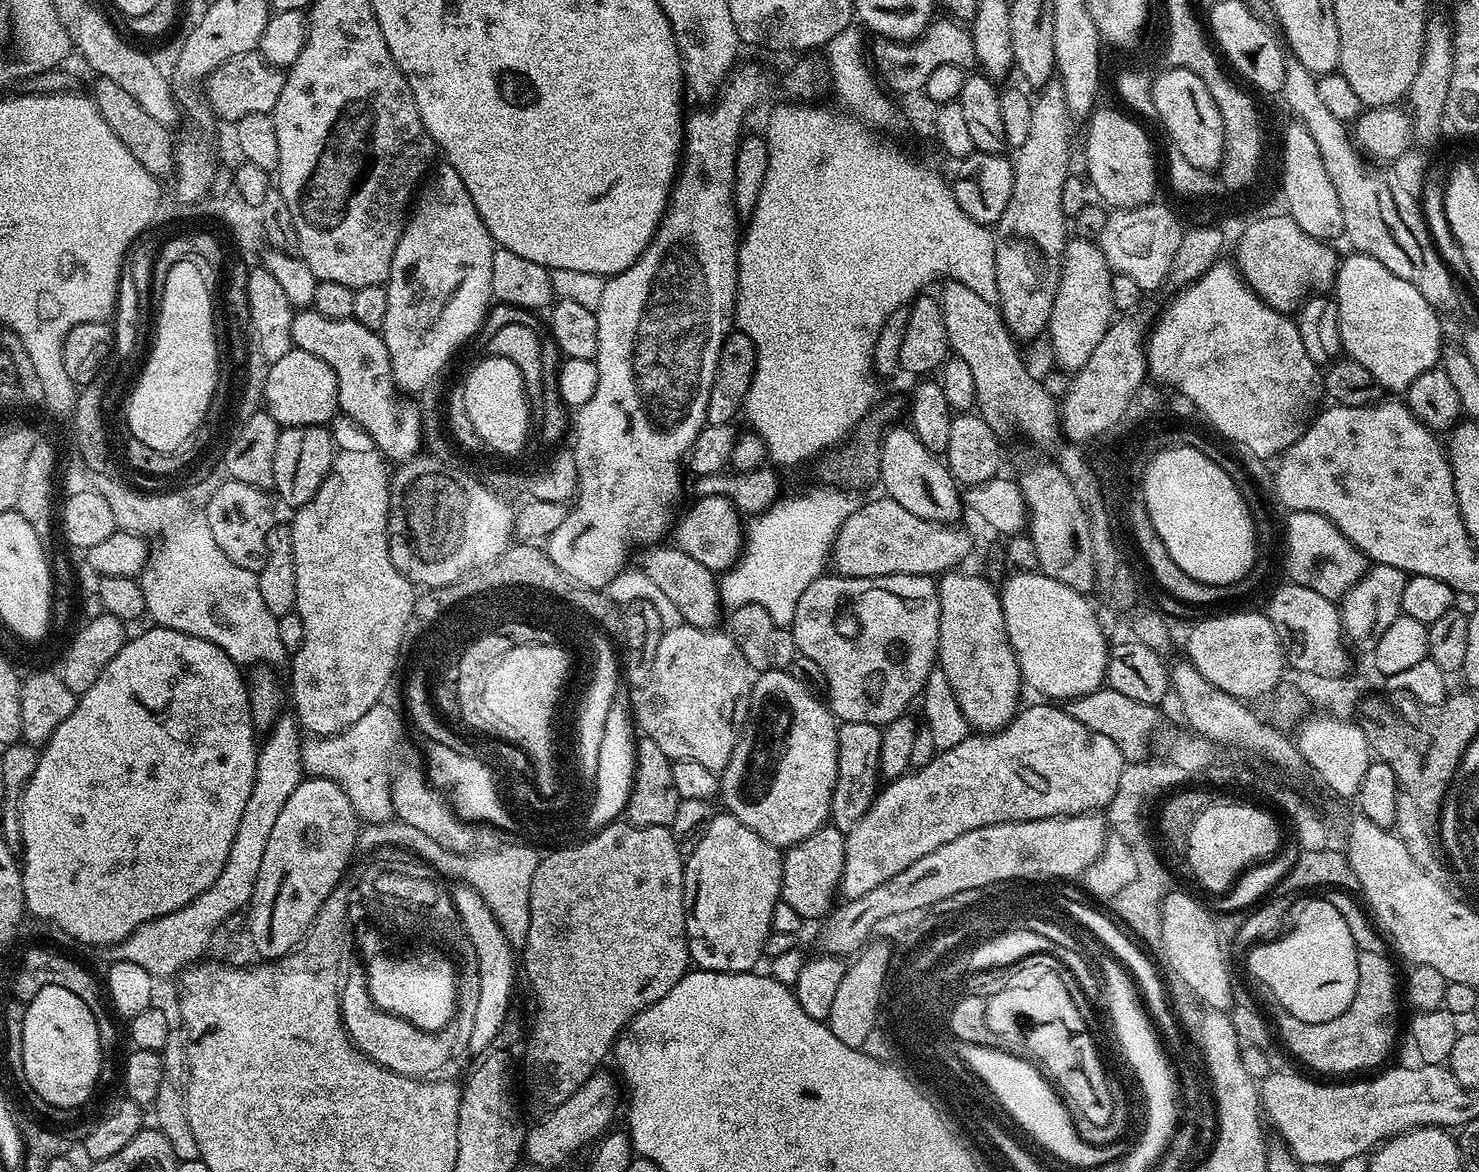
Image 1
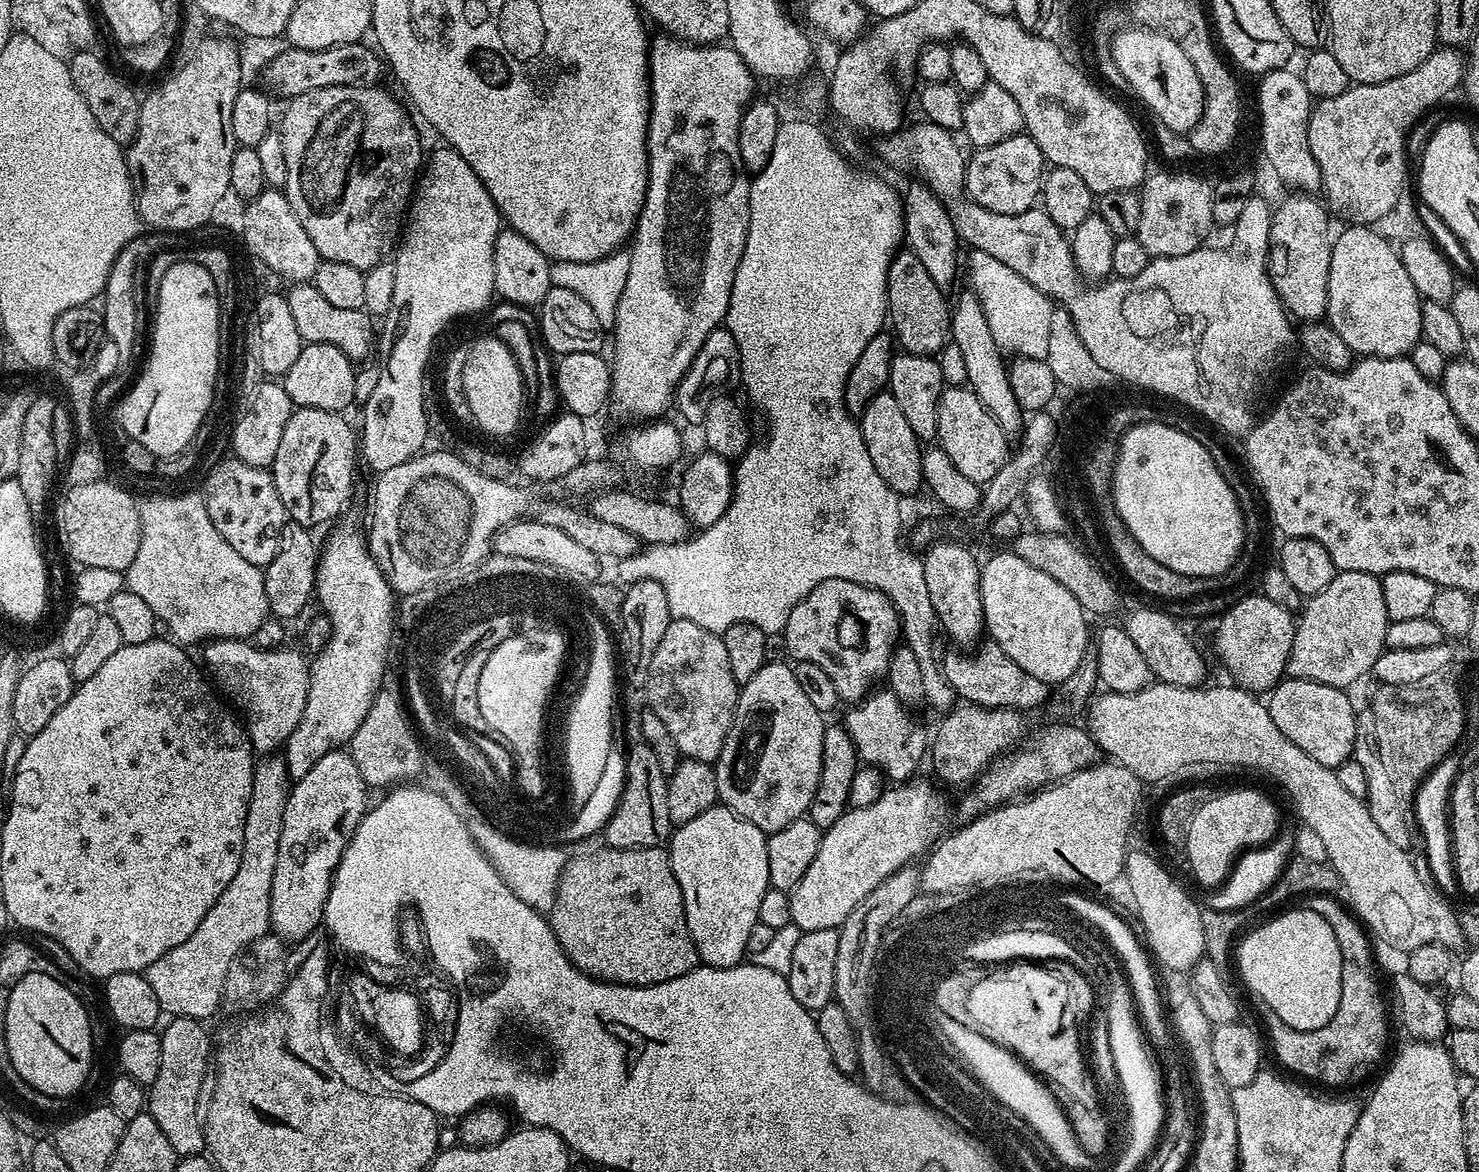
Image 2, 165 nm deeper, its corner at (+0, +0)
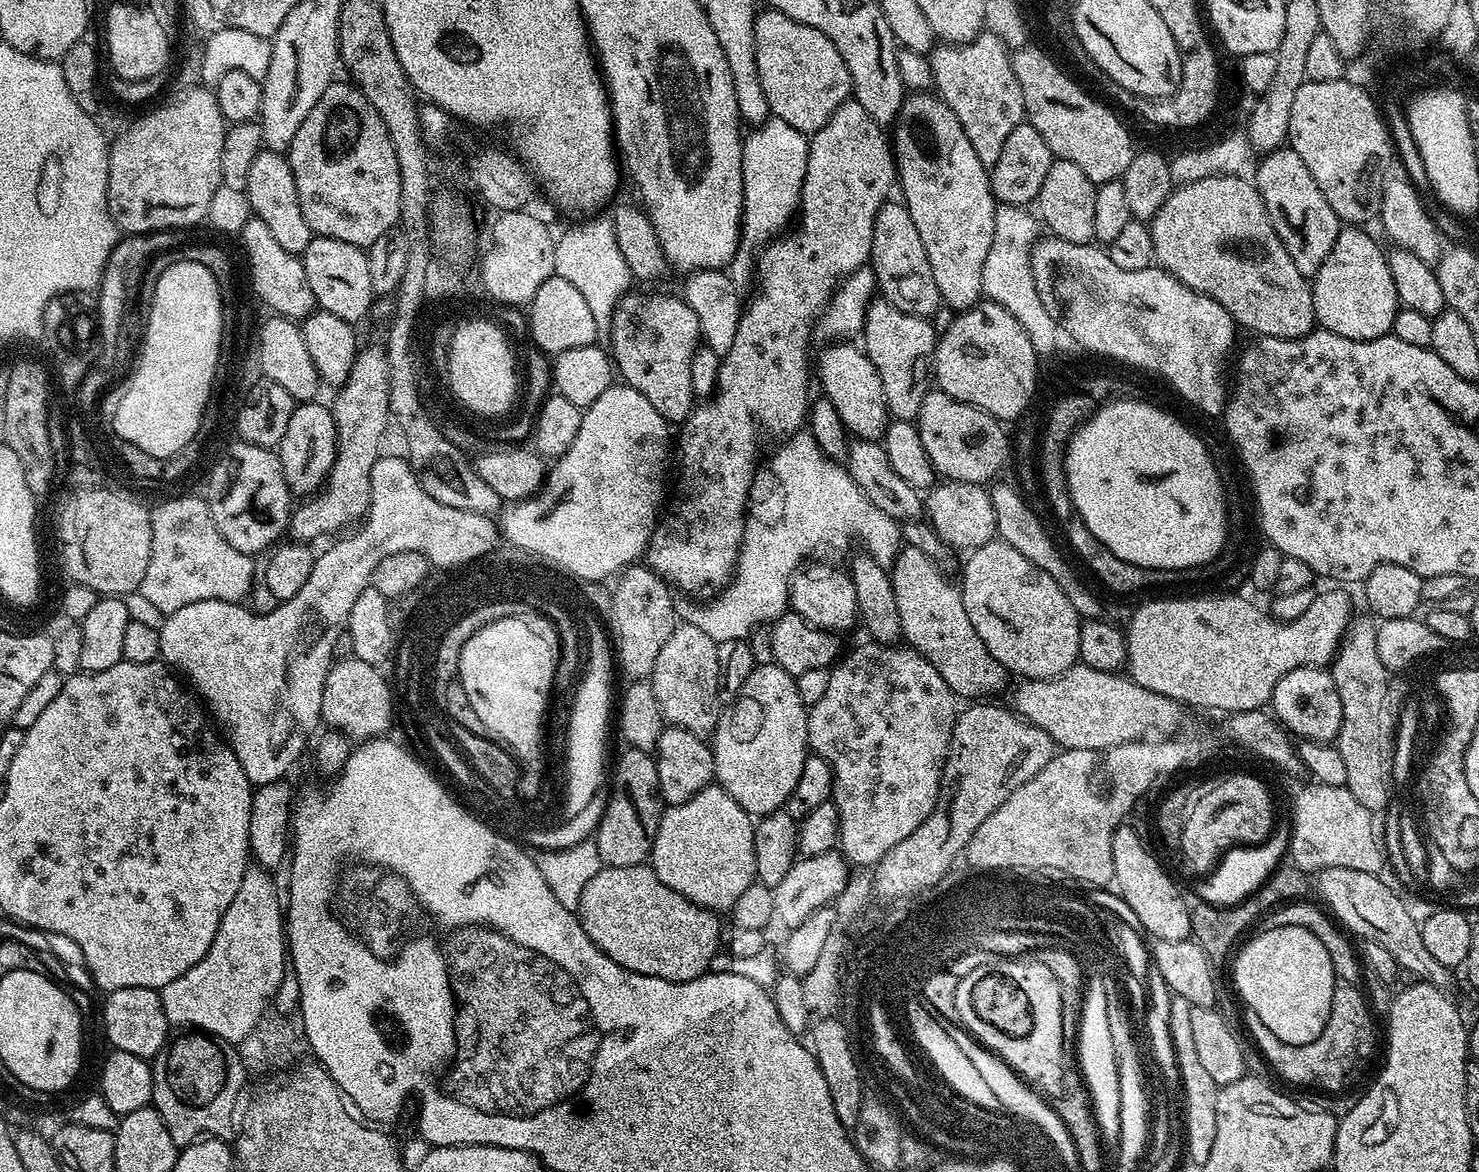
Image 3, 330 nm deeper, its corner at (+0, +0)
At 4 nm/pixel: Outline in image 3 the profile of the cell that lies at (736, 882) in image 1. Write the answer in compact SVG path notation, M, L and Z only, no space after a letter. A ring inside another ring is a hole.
M709 786L694 798L665 807L652 843L650 866L678 894L717 914L731 913L734 902L756 880L754 820L726 789Z

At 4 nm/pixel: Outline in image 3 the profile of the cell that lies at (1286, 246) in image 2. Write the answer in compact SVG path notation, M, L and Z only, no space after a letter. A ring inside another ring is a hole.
M1277 146L1259 159L1254 183L1264 199L1266 214L1286 246L1286 254L1294 258L1294 266L1298 266L1302 275L1315 277L1338 238L1342 222L1334 210L1330 210L1330 202L1326 202L1322 190L1318 190L1318 182L1314 182L1314 174L1306 170L1306 162L1302 162L1292 148Z

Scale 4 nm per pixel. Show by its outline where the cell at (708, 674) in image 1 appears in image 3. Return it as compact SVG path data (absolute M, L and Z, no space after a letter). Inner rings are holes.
M687 622L677 623L670 638L666 638L666 646L662 646L662 651L658 654L658 662L654 662L650 683L654 690L654 698L658 698L660 713L669 725L685 728L699 737L715 733L716 723L720 721L722 715L722 704L716 699L721 699L722 689L718 670L718 642L710 638L710 634L705 634L702 630L698 630L698 626Z

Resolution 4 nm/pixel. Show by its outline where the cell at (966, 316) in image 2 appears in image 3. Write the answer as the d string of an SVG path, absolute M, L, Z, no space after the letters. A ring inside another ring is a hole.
M931 91L914 92L905 99L891 129L890 143L896 158L898 188L904 191L902 202L910 210L910 218L914 218L914 226L918 226L922 246L926 246L926 258L930 258L941 301L957 314L973 308L984 296L982 266L986 266L986 254L990 254L998 227L998 201L992 195L989 169L978 162L978 154L974 154L974 146L970 146L970 138L966 138L966 130L962 130L954 110Z

